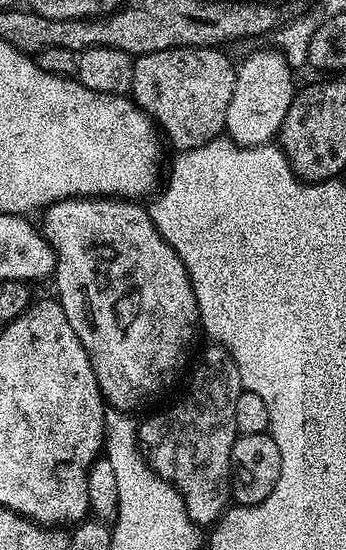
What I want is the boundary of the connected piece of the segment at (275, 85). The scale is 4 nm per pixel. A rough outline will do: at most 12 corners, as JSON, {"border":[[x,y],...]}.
{"border":[[276,48],[236,67],[224,133],[239,146],[278,137],[294,67]]}

